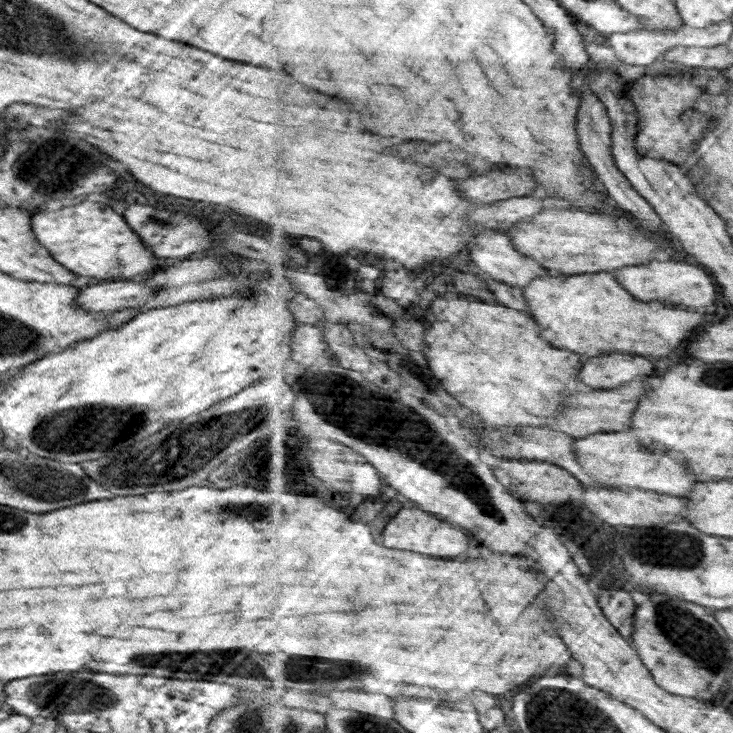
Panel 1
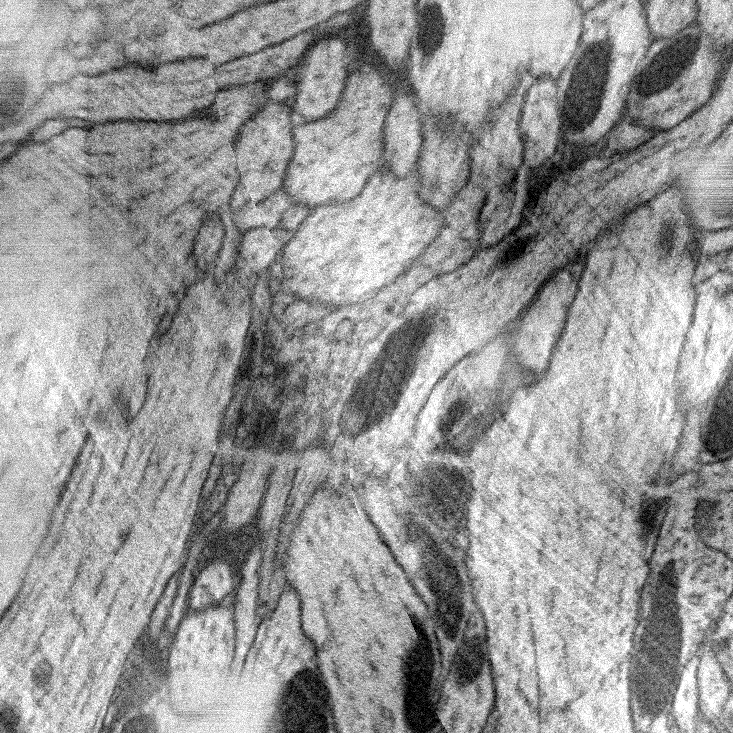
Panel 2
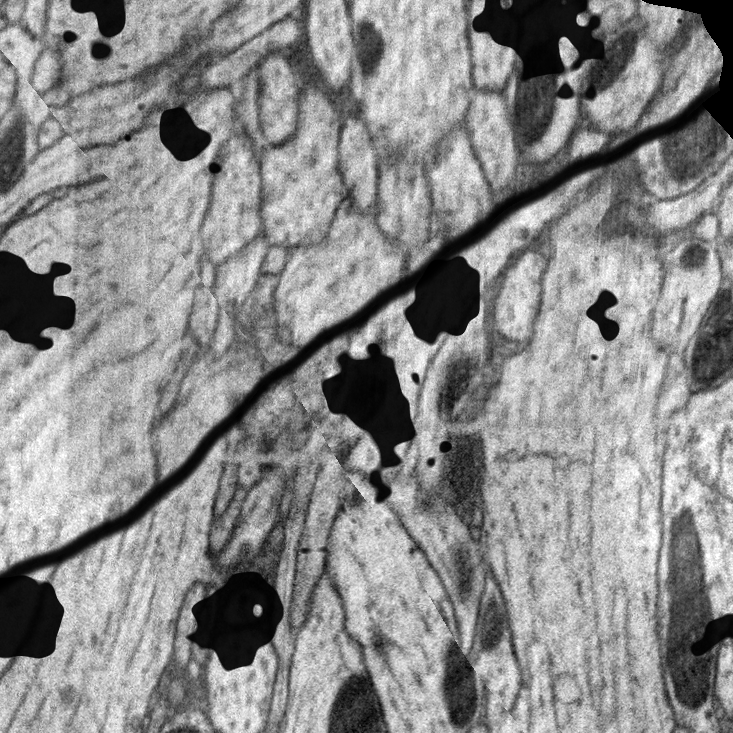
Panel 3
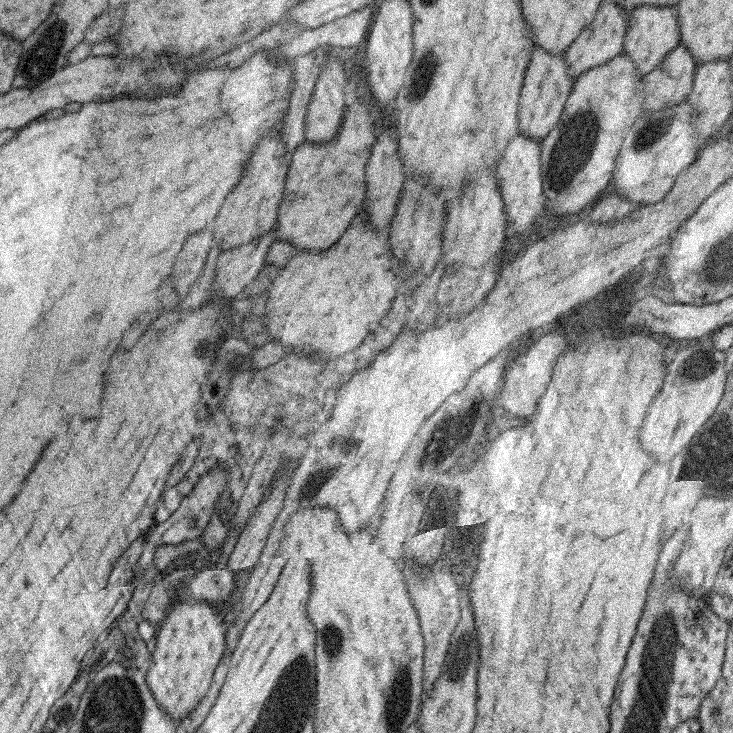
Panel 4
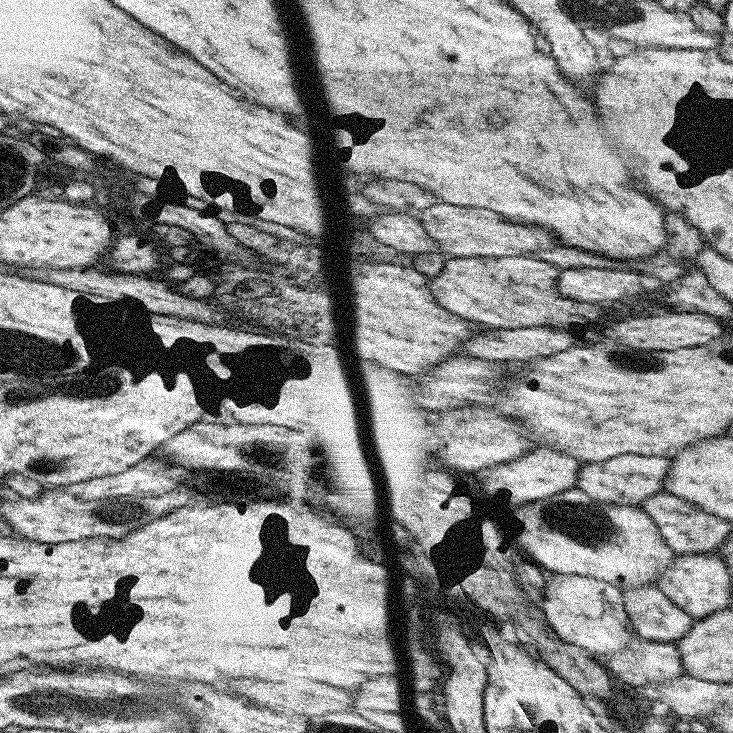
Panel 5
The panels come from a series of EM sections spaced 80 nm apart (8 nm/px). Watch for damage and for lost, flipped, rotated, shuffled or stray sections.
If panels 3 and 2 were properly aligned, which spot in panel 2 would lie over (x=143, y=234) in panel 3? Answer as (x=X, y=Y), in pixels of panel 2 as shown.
(x=156, y=176)

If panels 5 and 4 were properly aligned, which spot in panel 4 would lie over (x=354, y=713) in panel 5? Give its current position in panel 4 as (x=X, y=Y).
(x=666, y=472)

